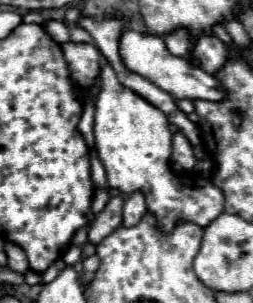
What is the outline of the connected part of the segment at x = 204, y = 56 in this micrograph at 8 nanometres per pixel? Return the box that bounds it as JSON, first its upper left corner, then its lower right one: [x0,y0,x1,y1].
[192,35,226,75]

